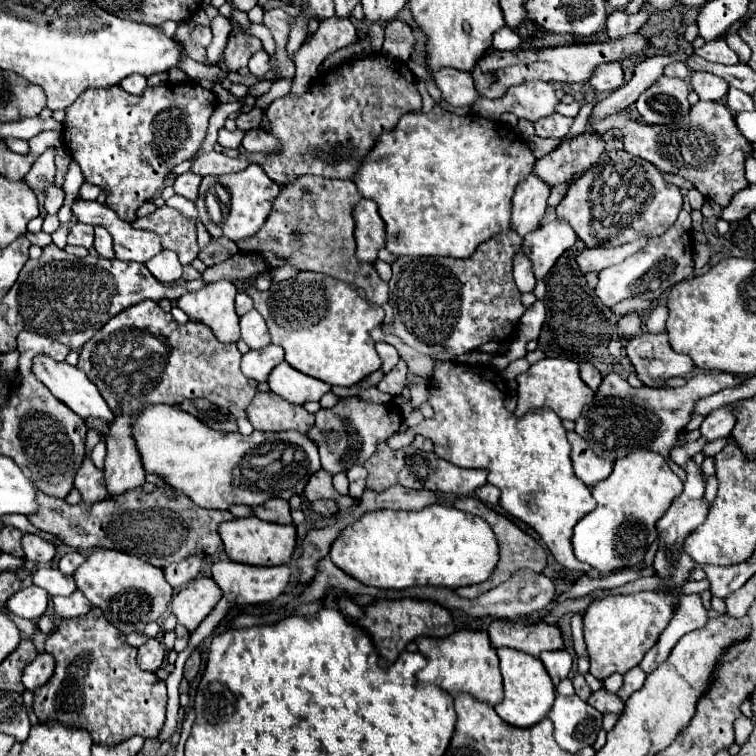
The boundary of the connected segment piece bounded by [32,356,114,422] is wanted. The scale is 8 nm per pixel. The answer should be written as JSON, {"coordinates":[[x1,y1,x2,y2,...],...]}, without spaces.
{"coordinates":[[36,356,32,370,48,386,48,390,58,400,62,400,70,410,74,410,82,420,88,420,88,418,98,418,98,420,106,420,106,422,114,420,114,414,108,408,108,404,102,400,98,388,86,378,86,374,80,368,70,366,68,362,56,362,56,360,48,358,48,356]]}

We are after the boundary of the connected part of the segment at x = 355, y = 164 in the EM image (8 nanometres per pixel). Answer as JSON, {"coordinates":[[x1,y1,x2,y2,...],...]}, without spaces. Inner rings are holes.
{"coordinates":[[384,54,354,58,322,72,304,94,282,96,268,106,270,134,280,142,278,152,242,152,230,158,210,150,194,160,192,172,200,176,220,176,240,172,250,164,260,164,280,186,304,174,352,180,382,132,390,132,404,112,420,108,422,98,414,84,414,74,404,62,390,60]]}

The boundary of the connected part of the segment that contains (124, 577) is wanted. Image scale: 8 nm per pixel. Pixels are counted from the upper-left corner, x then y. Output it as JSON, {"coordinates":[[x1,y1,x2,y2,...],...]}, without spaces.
{"coordinates":[[92,550,86,562,74,572,74,580,92,606,102,608,106,620,124,634,142,632,148,622,158,620,166,612,172,598,172,586,166,582,160,568,118,550]]}

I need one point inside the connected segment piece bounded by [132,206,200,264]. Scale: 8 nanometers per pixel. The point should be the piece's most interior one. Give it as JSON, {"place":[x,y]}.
{"place":[178,232]}

